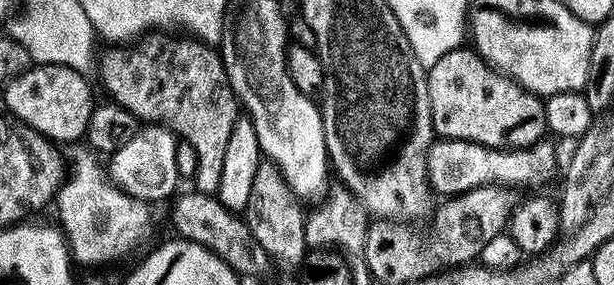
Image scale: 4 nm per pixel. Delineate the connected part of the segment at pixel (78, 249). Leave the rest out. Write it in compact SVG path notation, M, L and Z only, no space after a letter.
M74 147L70 176L55 197L59 226L70 246L70 255L78 264L97 266L125 257L150 232L150 205L130 196L108 179L104 165L94 151Z

